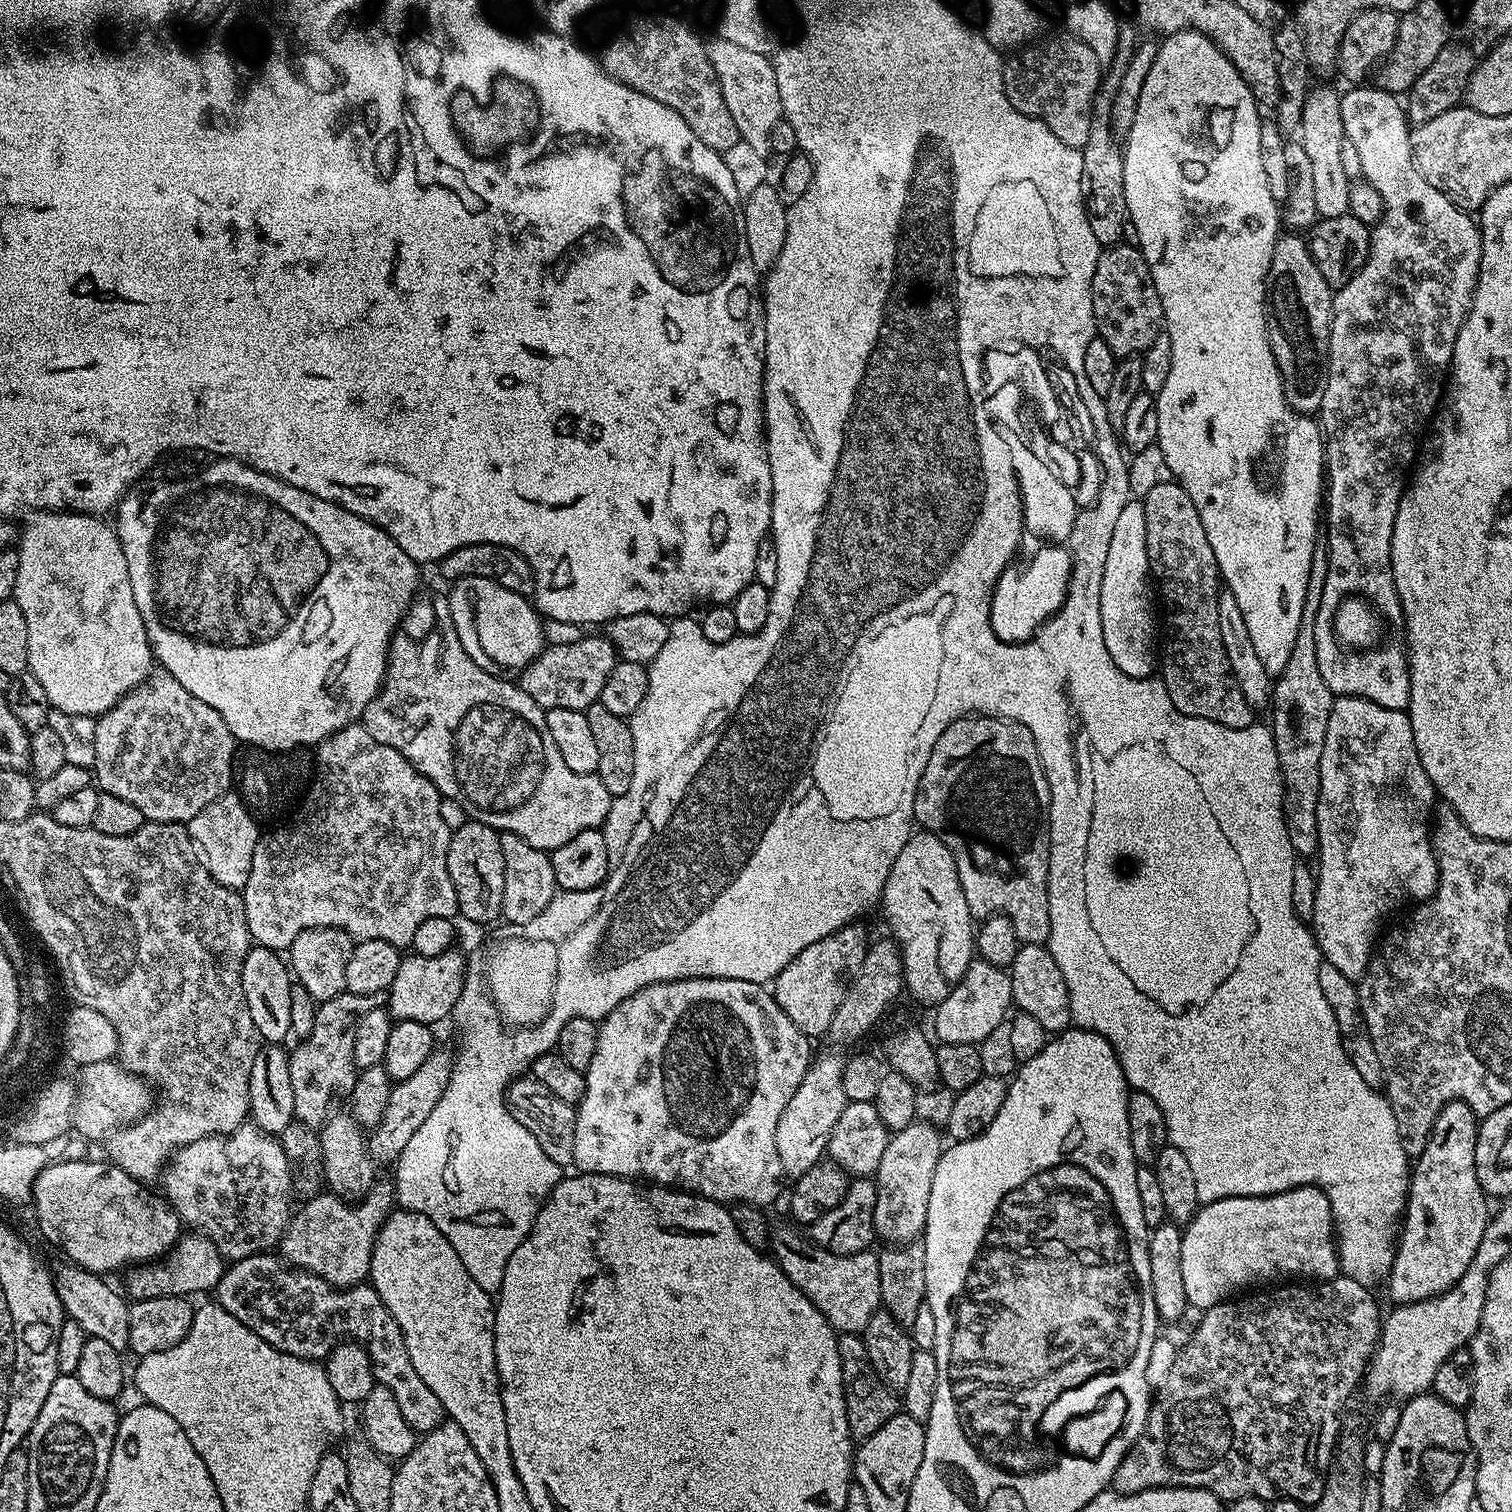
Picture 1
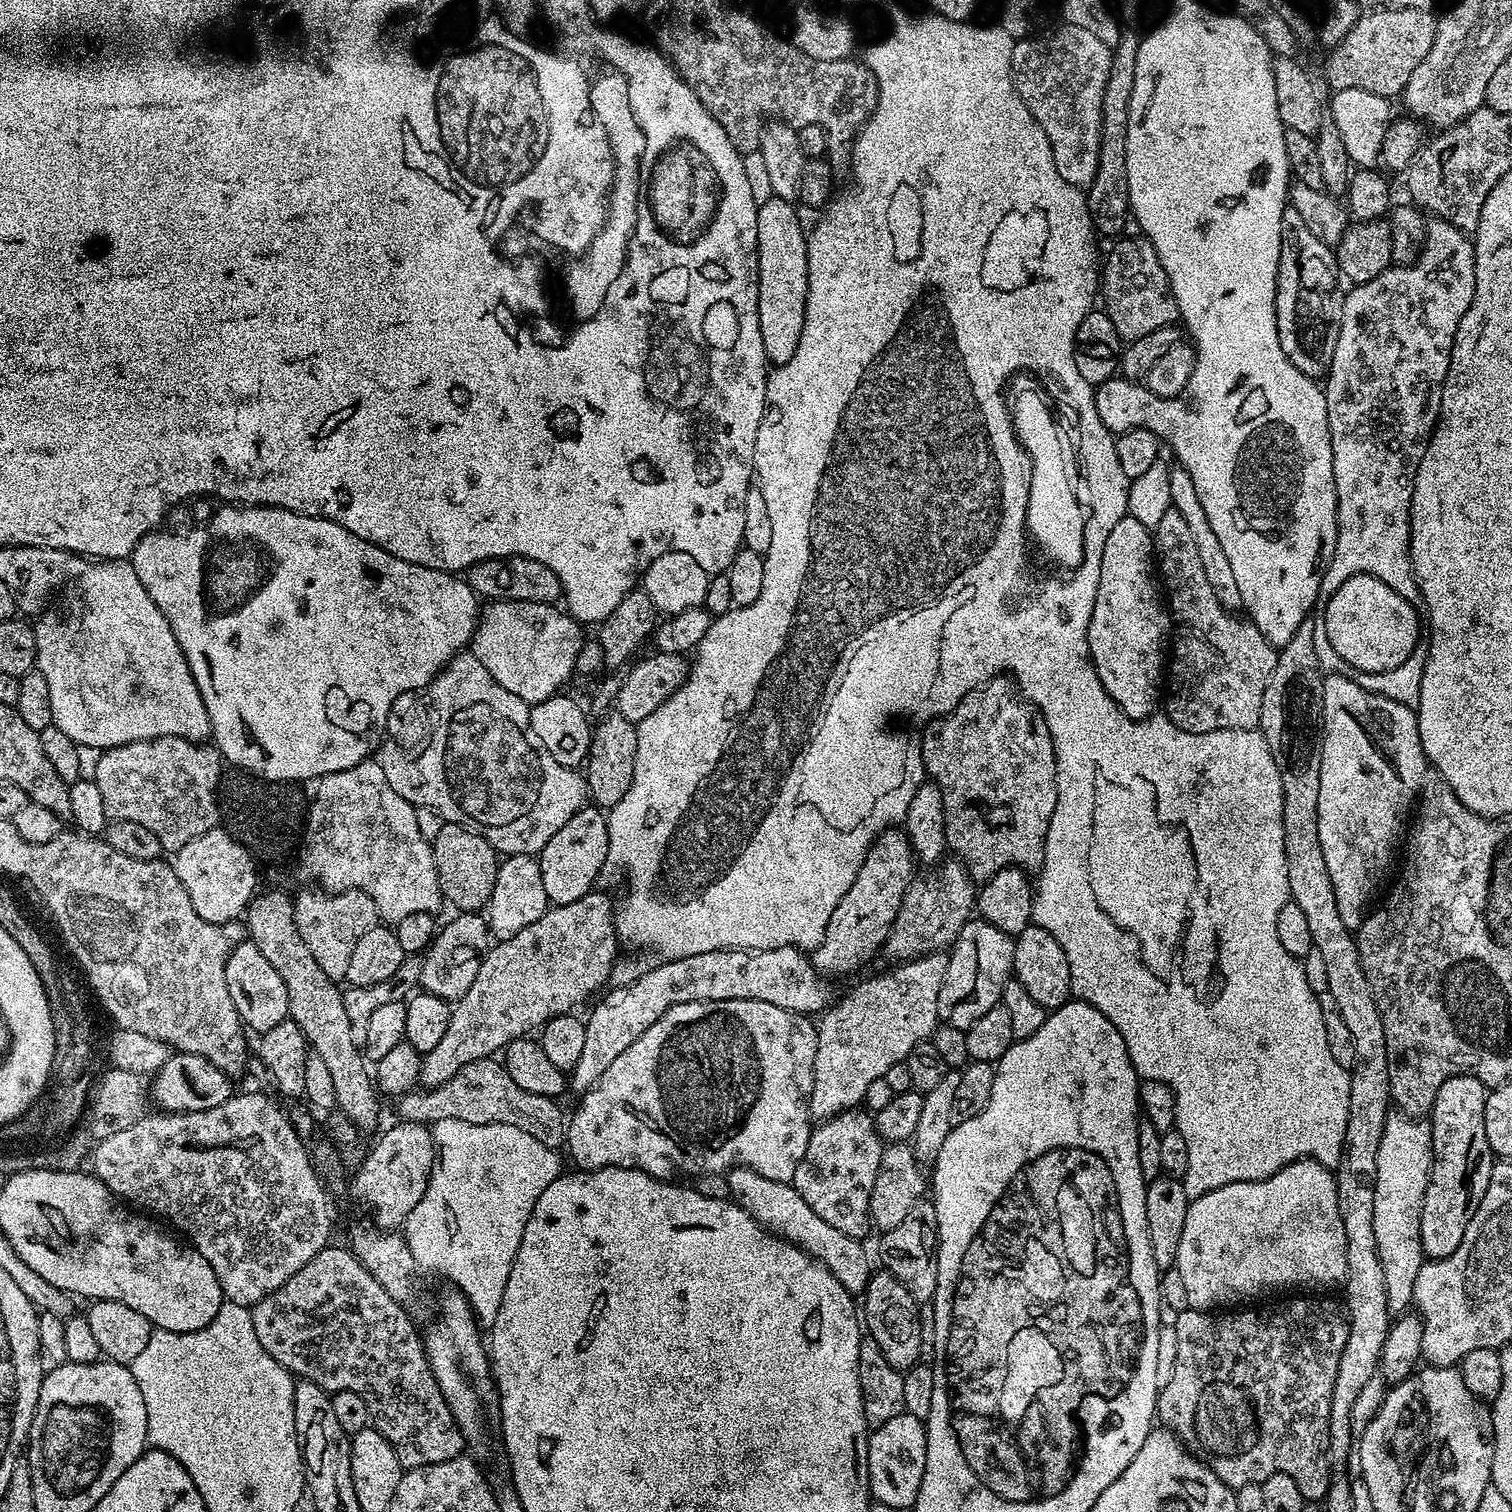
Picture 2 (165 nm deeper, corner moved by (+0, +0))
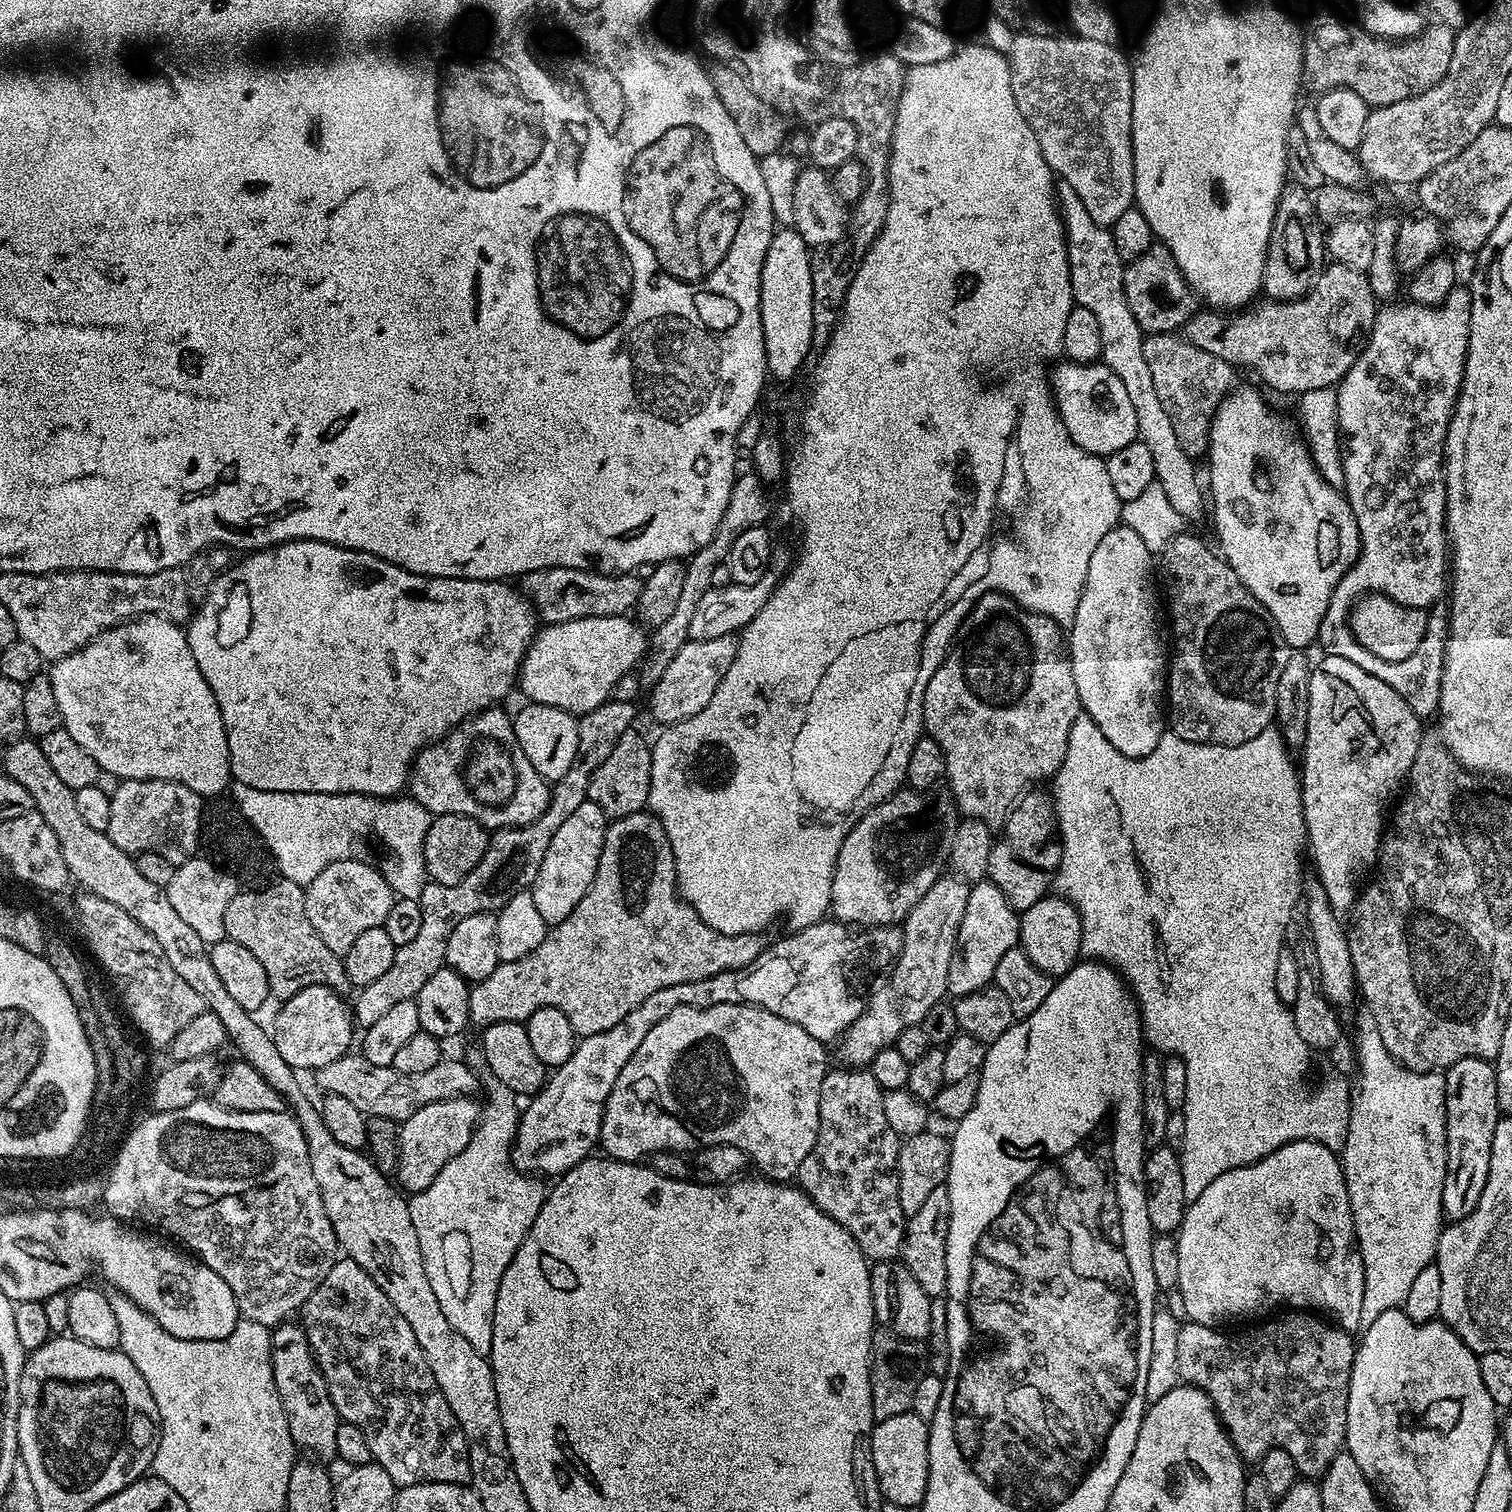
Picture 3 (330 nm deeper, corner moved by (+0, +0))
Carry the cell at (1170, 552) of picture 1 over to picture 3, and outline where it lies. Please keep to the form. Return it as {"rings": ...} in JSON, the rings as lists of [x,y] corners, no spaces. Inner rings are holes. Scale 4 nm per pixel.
{"rings":[[[1181,534],[1175,536],[1173,540],[1165,546],[1163,552],[1159,553],[1158,556],[1158,568],[1164,571],[1164,584],[1162,580],[1162,588],[1168,591],[1168,604],[1166,600],[1166,616],[1172,619],[1172,632],[1170,628],[1170,663],[1166,673],[1166,720],[1170,725],[1171,735],[1177,736],[1178,738],[1186,738],[1190,742],[1198,742],[1199,744],[1241,744],[1242,742],[1250,742],[1250,738],[1258,738],[1258,734],[1262,734],[1262,730],[1266,730],[1276,719],[1276,695],[1278,694],[1278,678],[1282,678],[1282,670],[1286,666],[1290,655],[1290,649],[1288,643],[1282,638],[1282,634],[1278,630],[1276,623],[1270,618],[1268,611],[1260,605],[1258,598],[1254,598],[1254,594],[1250,594],[1250,590],[1246,590],[1246,586],[1242,586],[1242,582],[1238,578],[1238,574],[1234,574],[1232,567],[1224,561],[1223,556],[1217,554],[1215,551],[1212,552],[1199,540],[1196,536],[1188,536],[1189,534]]]}

